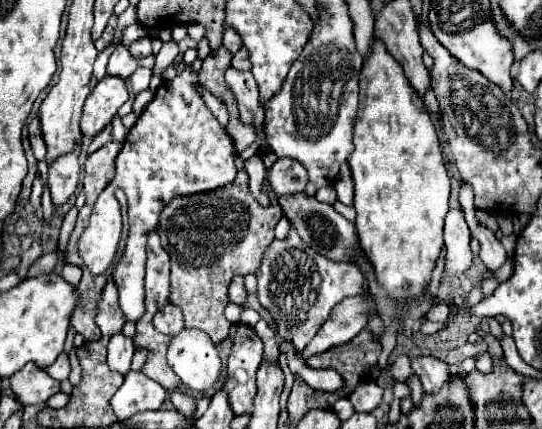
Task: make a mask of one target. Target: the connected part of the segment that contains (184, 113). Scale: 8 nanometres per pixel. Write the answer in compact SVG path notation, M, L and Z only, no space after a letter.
M185 69L173 81L163 81L153 101L129 129L121 153L115 159L113 189L121 187L129 203L129 241L121 263L117 263L113 279L119 289L119 307L125 321L137 323L145 311L145 235L157 227L161 209L175 195L191 195L211 191L231 183L237 175L233 163L233 145L227 131L219 125L211 109L193 89L197 77L193 69Z

